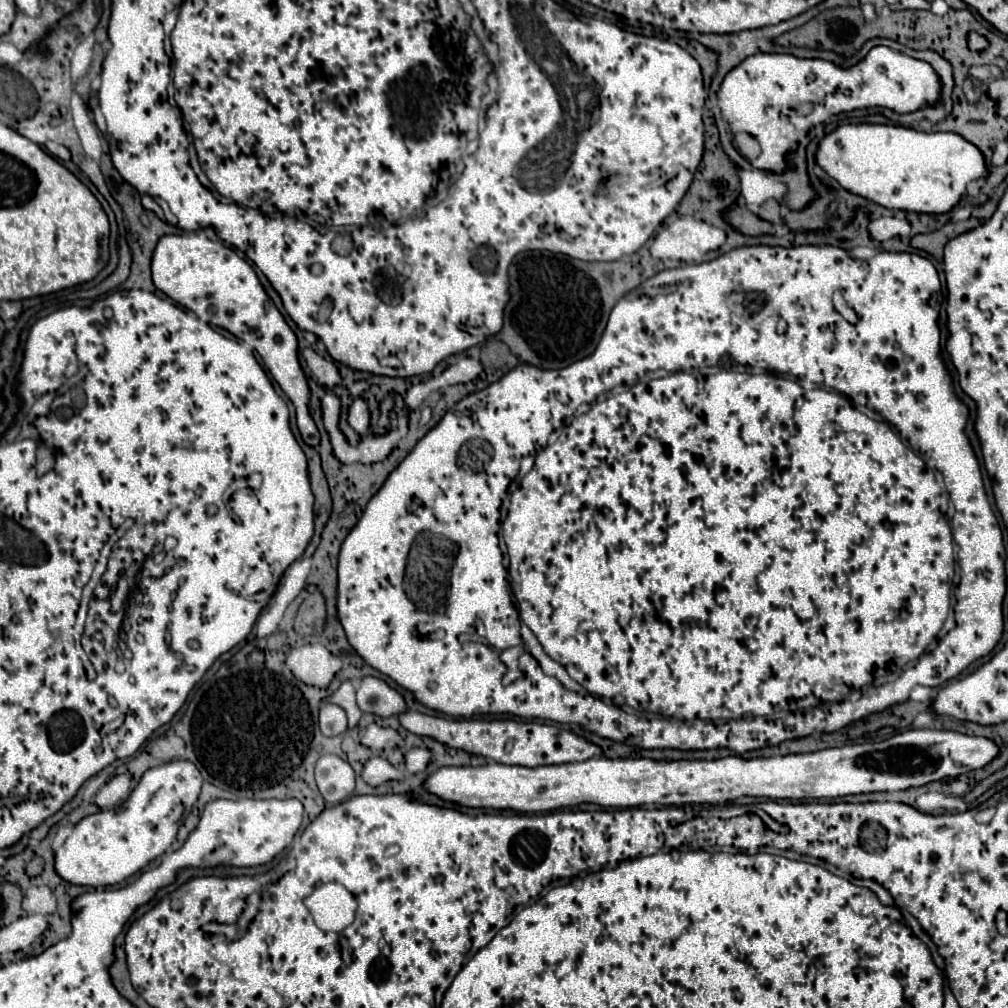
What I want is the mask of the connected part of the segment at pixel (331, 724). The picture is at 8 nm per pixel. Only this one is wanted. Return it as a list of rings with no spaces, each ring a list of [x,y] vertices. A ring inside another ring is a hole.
[[[326,703],[320,709],[320,731],[324,735],[340,735],[346,731],[346,713],[334,703]]]

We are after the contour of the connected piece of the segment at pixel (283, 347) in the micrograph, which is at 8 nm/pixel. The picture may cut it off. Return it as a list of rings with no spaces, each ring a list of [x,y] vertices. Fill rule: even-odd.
[[[204,230],[164,235],[160,237],[160,243],[156,245],[152,257],[152,281],[180,307],[194,311],[206,323],[230,331],[234,337],[246,341],[252,349],[256,349],[274,381],[294,403],[302,441],[310,447],[318,447],[320,435],[308,413],[310,391],[298,363],[296,335],[278,309],[266,307],[268,295],[262,289],[256,271],[246,263],[246,259],[238,257],[236,251],[226,247],[222,241],[208,239]]]

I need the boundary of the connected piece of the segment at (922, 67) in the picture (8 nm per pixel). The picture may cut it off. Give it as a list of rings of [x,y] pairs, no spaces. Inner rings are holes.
[[[874,47],[864,61],[860,61],[858,65],[850,67],[850,69],[840,69],[834,63],[822,61],[822,59],[798,59],[794,55],[782,55],[782,53],[758,53],[748,57],[746,61],[742,61],[738,67],[734,67],[722,81],[720,91],[718,91],[718,99],[720,99],[720,107],[722,113],[728,121],[730,133],[740,133],[746,131],[750,135],[754,135],[762,147],[762,153],[754,159],[754,167],[758,169],[768,169],[768,171],[784,171],[784,155],[790,149],[796,149],[800,137],[814,127],[816,123],[826,121],[828,117],[832,117],[834,113],[842,113],[842,111],[852,111],[852,109],[864,109],[864,107],[888,107],[894,109],[898,113],[908,113],[908,111],[916,111],[926,103],[936,103],[940,95],[940,79],[936,75],[936,71],[932,69],[932,65],[928,65],[926,61],[918,61],[912,59],[904,53],[892,51],[888,47]],[[802,105],[798,111],[800,113],[810,113],[810,115],[800,115],[796,111],[796,107]]]

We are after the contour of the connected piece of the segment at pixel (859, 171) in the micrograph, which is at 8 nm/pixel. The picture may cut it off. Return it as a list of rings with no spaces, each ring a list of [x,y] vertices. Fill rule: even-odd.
[[[838,125],[820,139],[816,161],[846,191],[888,209],[916,213],[950,211],[964,195],[966,183],[986,177],[982,153],[958,133],[926,133],[902,125]]]

